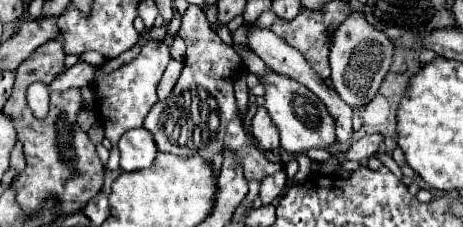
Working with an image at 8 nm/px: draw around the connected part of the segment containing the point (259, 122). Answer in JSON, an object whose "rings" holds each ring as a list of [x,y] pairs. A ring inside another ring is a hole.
{"rings":[[[258,108],[252,120],[252,136],[264,150],[274,150],[280,146],[280,132],[264,108]]]}

